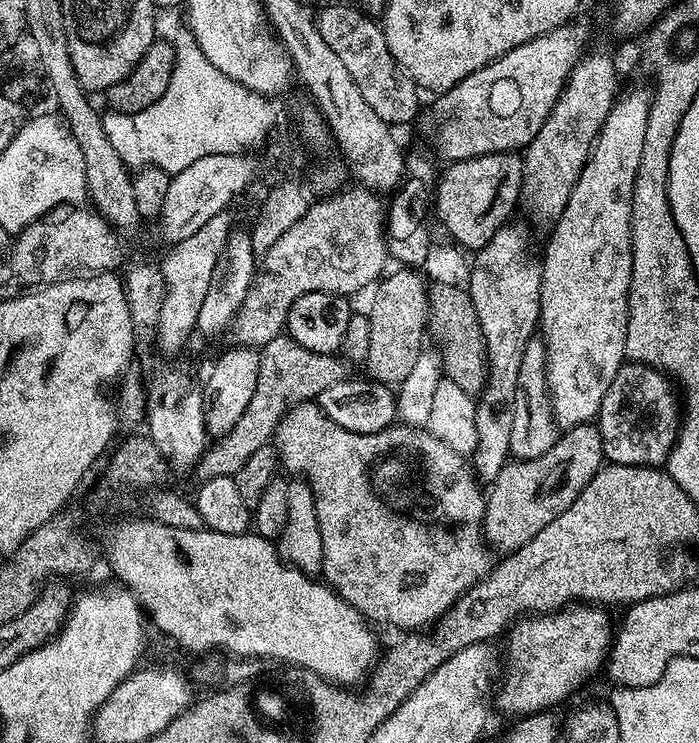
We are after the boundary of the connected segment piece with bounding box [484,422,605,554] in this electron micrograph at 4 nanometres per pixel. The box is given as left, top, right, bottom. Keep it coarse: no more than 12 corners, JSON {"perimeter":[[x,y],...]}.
{"perimeter":[[567,429],[492,481],[485,543],[509,554],[604,464],[600,429]]}

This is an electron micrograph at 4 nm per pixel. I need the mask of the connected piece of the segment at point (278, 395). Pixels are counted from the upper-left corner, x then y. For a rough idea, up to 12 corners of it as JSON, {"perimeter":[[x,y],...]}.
{"perimeter":[[287,334],[260,352],[250,406],[200,457],[236,477],[295,404],[347,377],[345,361]]}

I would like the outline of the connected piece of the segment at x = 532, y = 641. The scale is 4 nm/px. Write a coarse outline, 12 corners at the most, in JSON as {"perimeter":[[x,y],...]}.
{"perimeter":[[569,606],[511,625],[504,712],[555,709],[603,669],[614,624]]}

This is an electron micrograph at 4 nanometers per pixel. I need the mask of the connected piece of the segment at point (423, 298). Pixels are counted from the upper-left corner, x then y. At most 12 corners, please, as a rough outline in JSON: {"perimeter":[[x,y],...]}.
{"perimeter":[[389,271],[367,309],[366,367],[398,386],[425,351],[429,285]]}

